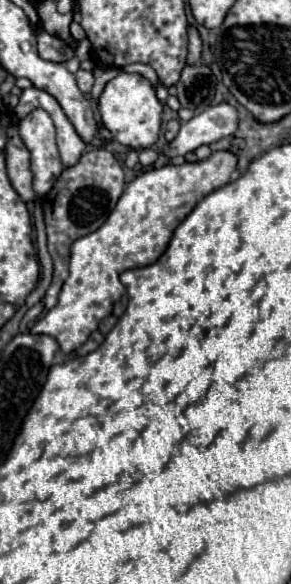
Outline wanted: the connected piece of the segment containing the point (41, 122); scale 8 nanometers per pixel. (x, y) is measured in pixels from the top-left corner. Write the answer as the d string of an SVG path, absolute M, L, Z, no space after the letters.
M35 109L19 123L19 135L31 153L29 165L33 173L33 191L37 197L45 197L63 165L55 145L55 125L43 109Z

